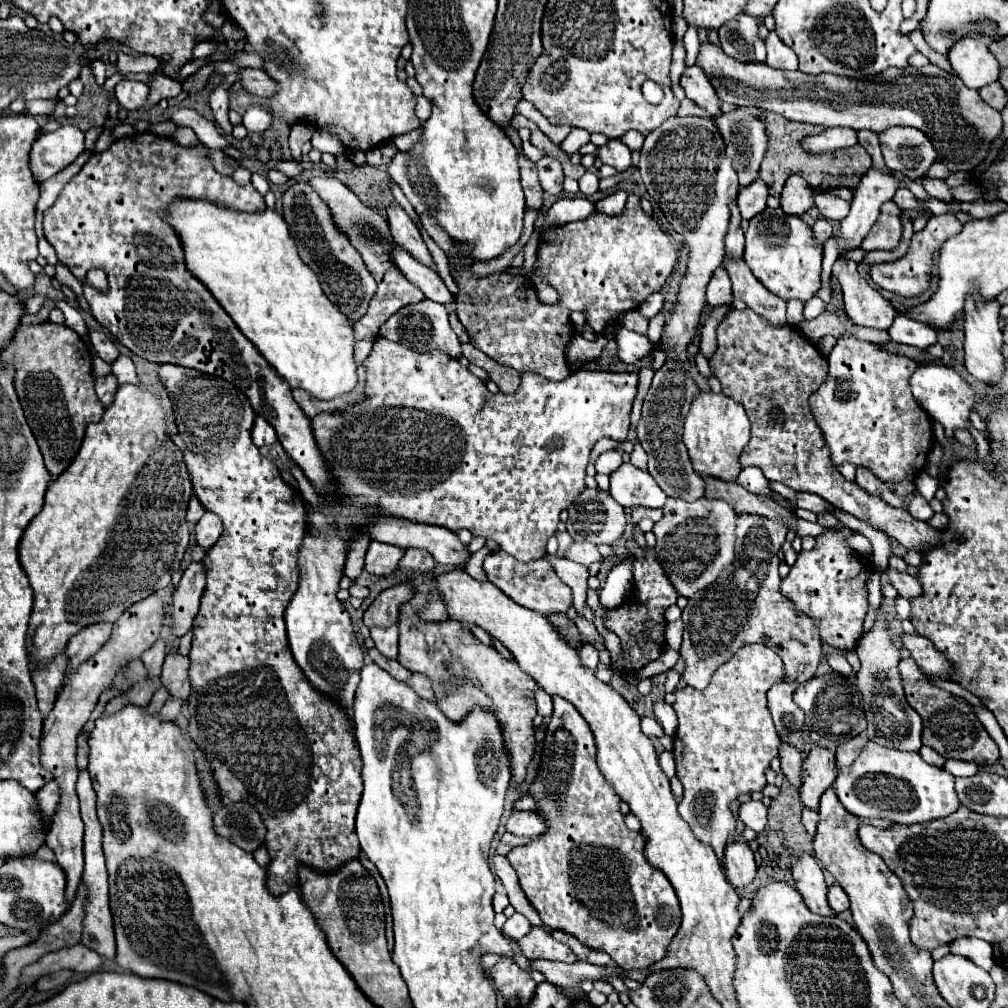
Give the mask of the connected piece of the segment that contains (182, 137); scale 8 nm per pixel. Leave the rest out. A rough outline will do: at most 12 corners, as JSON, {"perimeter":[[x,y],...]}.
{"perimeter":[[178,128],[170,138],[180,146],[198,146],[192,128]]}

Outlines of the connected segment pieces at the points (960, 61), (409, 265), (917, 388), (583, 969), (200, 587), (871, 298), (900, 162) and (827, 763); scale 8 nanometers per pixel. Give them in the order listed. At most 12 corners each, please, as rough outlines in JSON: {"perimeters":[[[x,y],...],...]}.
{"perimeters":[[[962,38],[948,52],[960,80],[980,90],[1000,64],[980,40]],[[394,246],[392,260],[426,298],[454,302],[442,278]],[[918,366],[916,402],[946,430],[970,424],[980,398],[952,368]],[[532,960],[552,984],[572,988],[583,1002],[587,995],[578,988],[582,980],[622,976],[616,966],[588,962],[560,964]],[[202,562],[182,574],[172,596],[172,634],[182,638],[206,584]],[[840,256],[832,276],[858,326],[888,330],[896,310]],[[916,128],[880,132],[886,166],[912,180],[936,160]],[[812,748],[802,762],[800,800],[818,800],[836,780],[834,754]]]}

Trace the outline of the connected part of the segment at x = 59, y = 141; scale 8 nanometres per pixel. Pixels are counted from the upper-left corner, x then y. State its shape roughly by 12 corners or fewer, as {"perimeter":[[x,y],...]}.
{"perimeter":[[74,126],[42,134],[30,152],[38,182],[52,178],[84,150]]}

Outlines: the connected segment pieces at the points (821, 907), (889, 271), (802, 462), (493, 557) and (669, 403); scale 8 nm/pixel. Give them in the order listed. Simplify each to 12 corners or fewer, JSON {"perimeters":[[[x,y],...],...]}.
{"perimeters":[[[810,854],[794,860],[792,874],[804,904],[834,916],[822,868]],[[952,214],[914,232],[906,256],[872,264],[884,290],[914,298],[928,290],[932,258],[962,228]],[[750,308],[718,324],[710,368],[742,404],[740,456],[908,550],[942,530],[860,490],[806,416],[828,360]],[[546,558],[484,560],[488,580],[540,614],[568,612],[570,588]],[[666,120],[638,170],[688,246],[638,442],[666,496],[704,496],[682,442],[686,350],[738,196],[714,120]]]}

